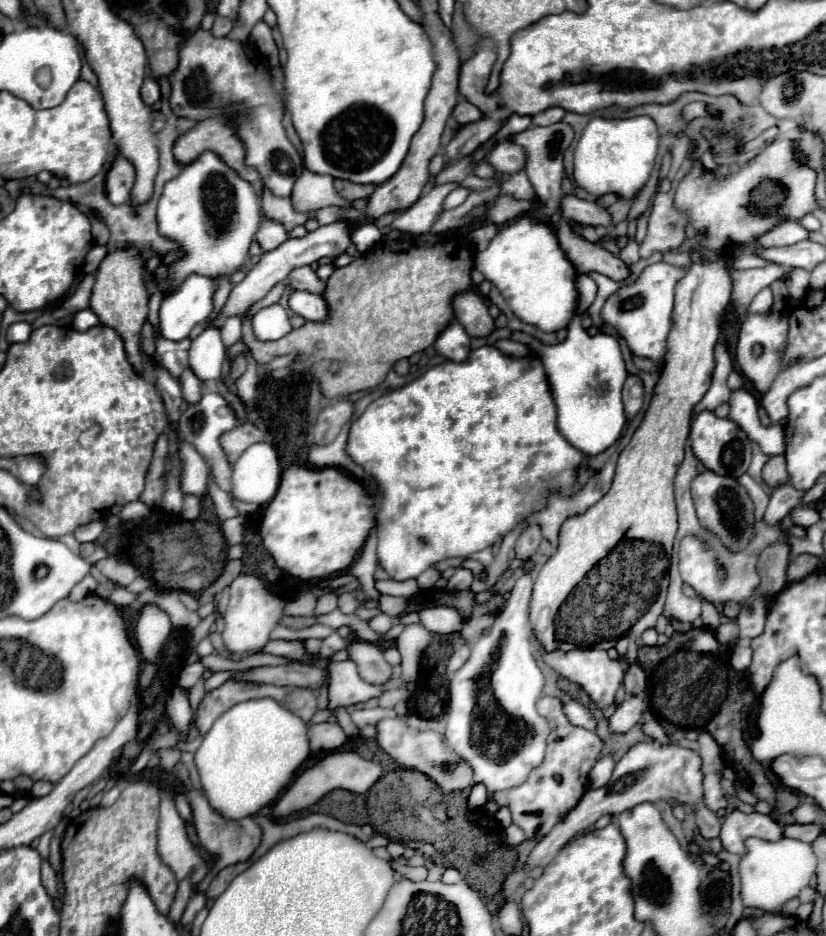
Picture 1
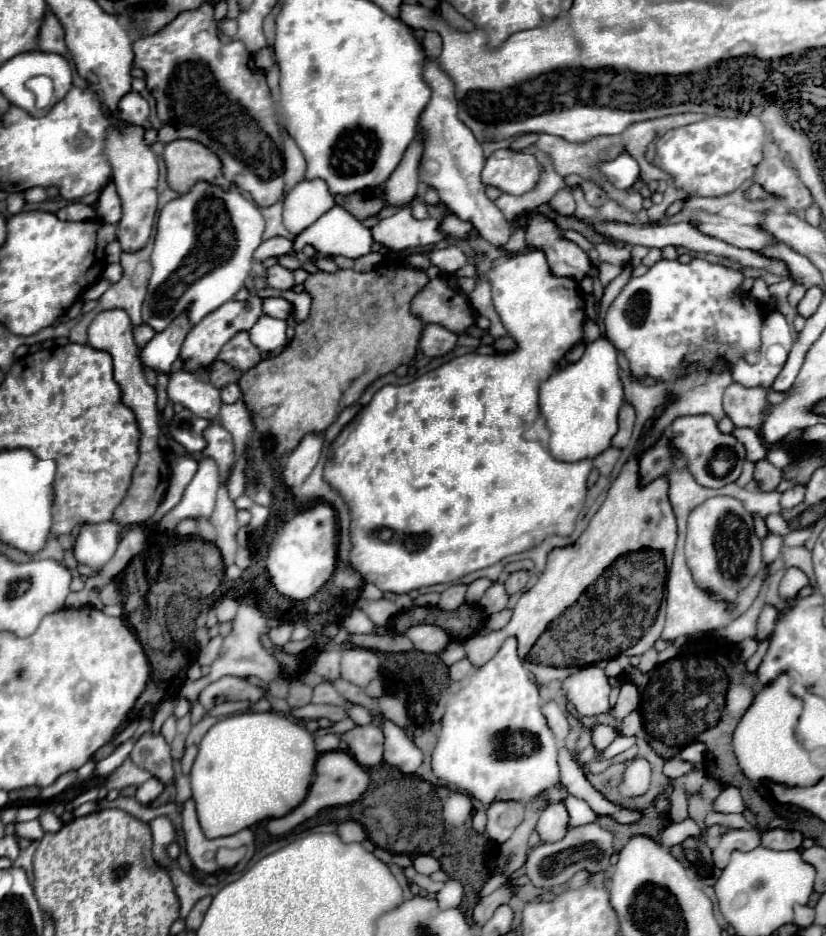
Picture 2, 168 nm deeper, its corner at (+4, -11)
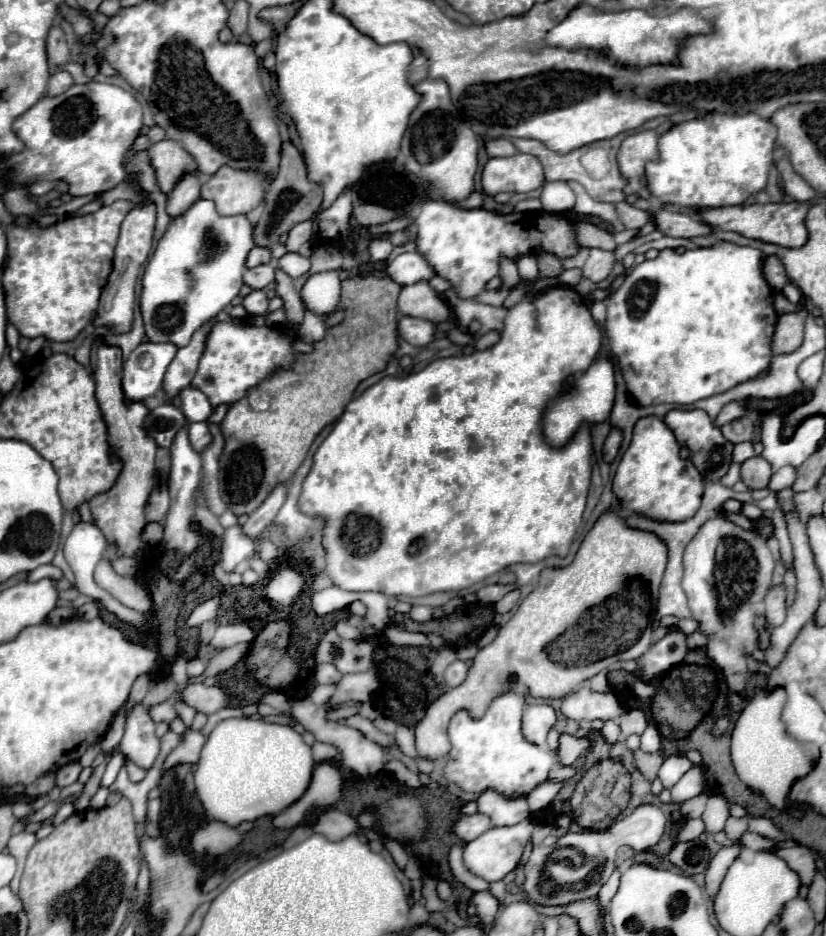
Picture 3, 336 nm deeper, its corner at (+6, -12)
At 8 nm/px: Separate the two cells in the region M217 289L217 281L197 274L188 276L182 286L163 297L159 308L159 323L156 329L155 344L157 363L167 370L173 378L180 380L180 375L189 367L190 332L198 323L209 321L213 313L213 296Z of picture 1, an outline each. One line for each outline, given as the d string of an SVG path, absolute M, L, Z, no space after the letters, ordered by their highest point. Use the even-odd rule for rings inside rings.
M197 274L188 276L182 286L172 291L169 296L163 297L159 308L159 323L156 332L165 340L180 342L189 338L190 332L198 323L209 321L213 313L213 296L217 289L217 281Z
M158 332L155 335L157 363L167 370L173 378L180 380L180 375L189 367L189 348L191 339L185 338L180 342L165 340Z

